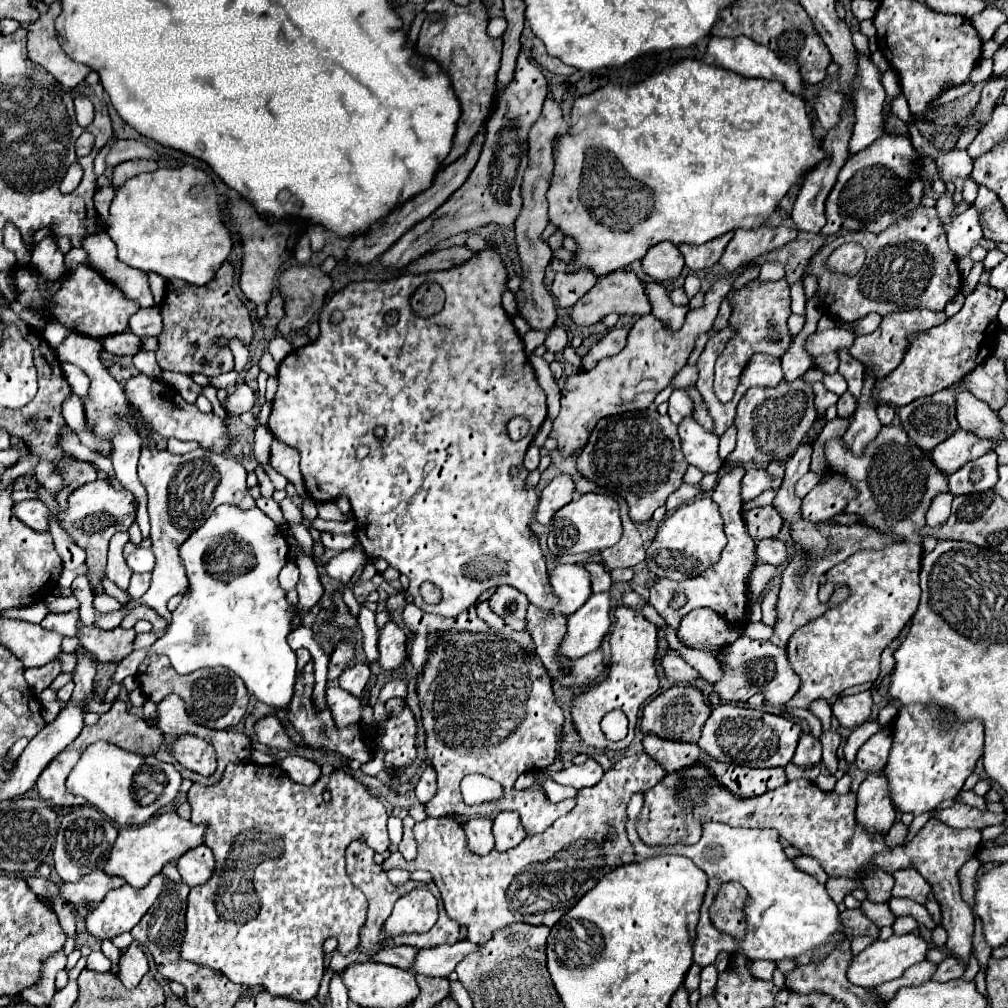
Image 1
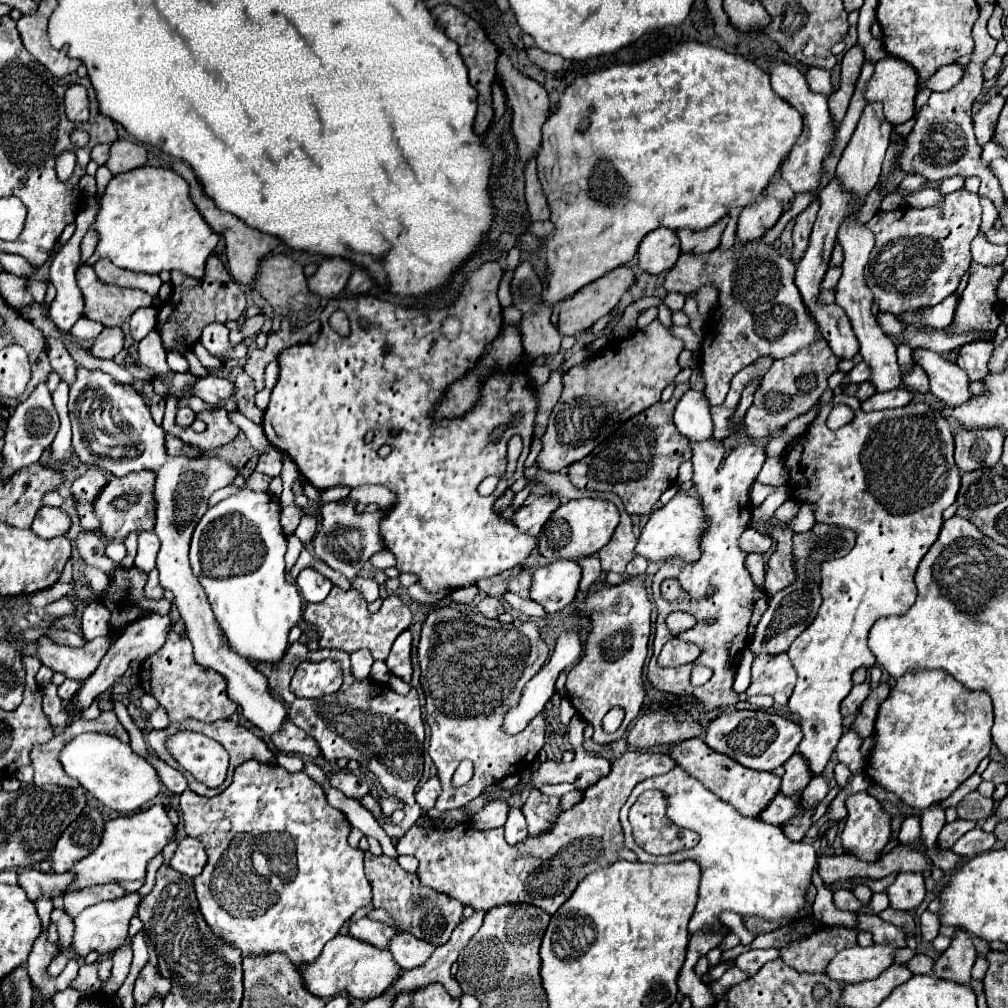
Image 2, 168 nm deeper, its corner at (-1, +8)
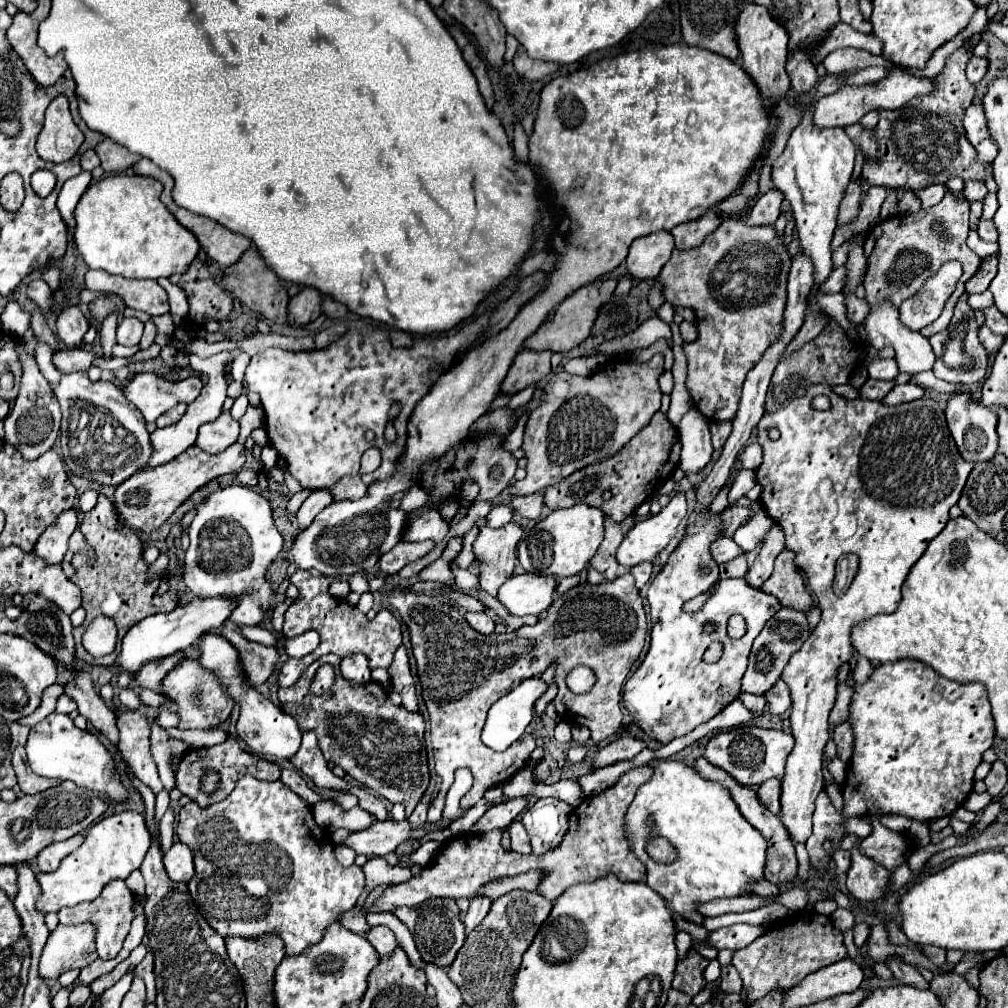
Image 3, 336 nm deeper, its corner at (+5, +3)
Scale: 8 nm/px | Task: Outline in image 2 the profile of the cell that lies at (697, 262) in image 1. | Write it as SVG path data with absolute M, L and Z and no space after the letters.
M729 216L721 218L721 222L715 222L705 230L689 230L689 228L677 230L675 234L681 242L681 250L689 254L705 254L709 250L715 250L719 246L719 240L727 222L729 222Z

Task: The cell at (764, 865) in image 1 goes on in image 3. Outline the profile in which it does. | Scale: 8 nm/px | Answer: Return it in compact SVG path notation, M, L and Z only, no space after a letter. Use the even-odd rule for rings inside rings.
M657 763L655 765L655 775L639 787L635 793L635 799L631 801L627 815L625 815L625 839L631 847L631 851L639 857L639 861L647 867L647 885L651 885L659 895L663 895L669 903L669 907L679 913L681 917L685 911L697 911L699 905L709 903L719 897L745 897L749 893L749 887L765 881L765 861L767 861L767 841L763 835L749 825L743 815L739 813L735 801L731 799L729 791L721 787L719 783L711 783L703 777L699 777L697 771L693 771L691 765L683 763ZM653 815L657 819L659 835L669 839L677 853L679 859L663 865L655 863L649 859L645 853L645 841L649 837L649 827L645 819Z

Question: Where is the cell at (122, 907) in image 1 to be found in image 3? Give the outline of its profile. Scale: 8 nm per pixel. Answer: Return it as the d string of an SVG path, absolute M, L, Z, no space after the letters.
M93 923L57 925L57 929L51 931L47 939L39 961L43 979L55 979L69 969L83 969L93 963L99 957L95 933L97 927Z

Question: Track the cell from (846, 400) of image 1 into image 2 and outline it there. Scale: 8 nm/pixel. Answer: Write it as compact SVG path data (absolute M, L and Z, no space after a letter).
M863 382L863 384L849 384L849 386L845 386L845 392L857 396L863 402L869 396L873 396L877 390L873 390L873 384L871 382Z

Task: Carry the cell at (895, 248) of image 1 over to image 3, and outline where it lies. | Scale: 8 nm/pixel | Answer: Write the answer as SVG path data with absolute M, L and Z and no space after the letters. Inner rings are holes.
M947 193L939 205L933 205L929 209L919 209L911 215L895 215L891 219L885 219L879 225L873 225L867 231L865 237L865 257L867 257L867 275L865 275L865 291L867 301L871 305L881 305L883 301L889 301L891 305L899 307L905 299L915 295L915 289L923 285L923 281L935 271L941 269L947 261L959 261L963 265L963 275L953 291L953 295L947 300L939 319L923 329L921 333L925 337L931 337L939 331L947 330L958 298L963 293L963 283L971 279L971 275L977 271L981 257L977 257L967 247L967 235L969 235L969 216L971 215L971 203L967 199L959 199L955 193ZM935 225L945 227L945 235L935 231Z

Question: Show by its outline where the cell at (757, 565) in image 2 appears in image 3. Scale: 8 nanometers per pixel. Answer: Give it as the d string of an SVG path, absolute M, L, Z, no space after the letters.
M739 555L739 557L737 557L737 559L733 559L731 563L721 565L721 567L719 567L719 571L721 571L721 577L723 577L723 575L725 575L725 577L745 577L745 575L747 575L747 571L749 571L745 555Z

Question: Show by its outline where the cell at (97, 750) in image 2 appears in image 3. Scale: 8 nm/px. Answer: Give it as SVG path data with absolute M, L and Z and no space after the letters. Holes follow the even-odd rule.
M61 713L47 715L41 723L37 723L31 729L31 735L27 739L25 749L27 749L29 765L37 775L57 777L63 781L69 779L77 787L105 795L115 803L129 801L129 791L121 781L121 775L117 771L113 755L105 749L105 745L93 733L77 729L69 715L61 715ZM107 767L109 767L109 773L105 773Z

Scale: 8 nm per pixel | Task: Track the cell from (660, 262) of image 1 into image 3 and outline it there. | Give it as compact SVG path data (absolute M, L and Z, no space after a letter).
M669 231L651 233L631 243L625 259L629 275L635 279L655 279L673 253L673 237Z

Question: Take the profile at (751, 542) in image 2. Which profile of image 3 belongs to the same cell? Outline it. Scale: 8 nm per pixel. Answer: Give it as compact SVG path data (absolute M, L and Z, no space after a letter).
M719 537L711 543L711 555L717 559L717 563L733 561L735 557L743 555L745 551L731 539L731 537Z

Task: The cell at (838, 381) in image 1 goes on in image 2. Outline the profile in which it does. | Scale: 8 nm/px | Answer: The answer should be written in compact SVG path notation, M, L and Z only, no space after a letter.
M861 362L861 364L857 364L847 376L849 376L849 380L851 380L853 384L861 384L861 382L865 382L865 380L869 378L869 368L865 366L865 362Z

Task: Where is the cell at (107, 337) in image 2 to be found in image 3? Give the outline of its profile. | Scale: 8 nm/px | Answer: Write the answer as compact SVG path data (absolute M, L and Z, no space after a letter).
M59 347L53 355L53 363L63 373L87 371L95 361L95 351L91 347Z

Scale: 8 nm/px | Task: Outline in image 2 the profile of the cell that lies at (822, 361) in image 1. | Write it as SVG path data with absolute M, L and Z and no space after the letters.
M823 338L797 350L797 354L775 360L769 372L765 374L759 390L755 392L753 406L745 416L745 432L751 438L771 436L777 430L781 430L789 420L801 416L803 412L809 412L819 402L821 394L827 388L827 374L831 376L833 372L837 372L839 362L841 358L833 354L833 350Z

